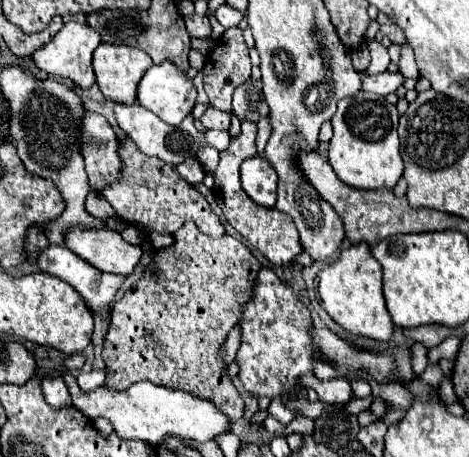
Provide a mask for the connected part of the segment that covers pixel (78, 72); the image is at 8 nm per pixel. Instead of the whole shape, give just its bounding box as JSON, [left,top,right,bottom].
[34,21,100,89]

